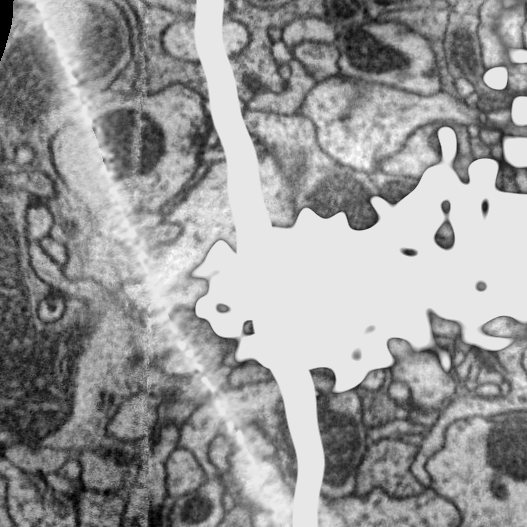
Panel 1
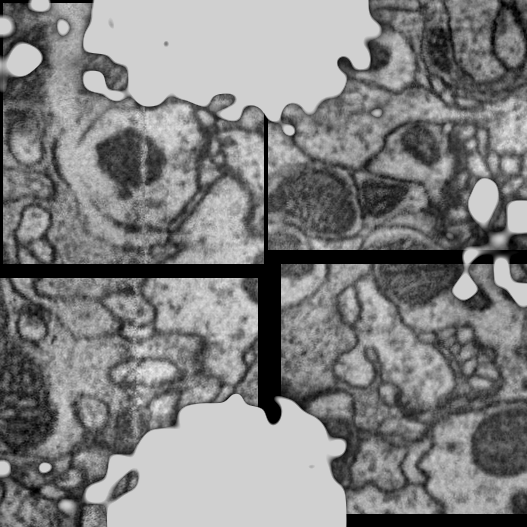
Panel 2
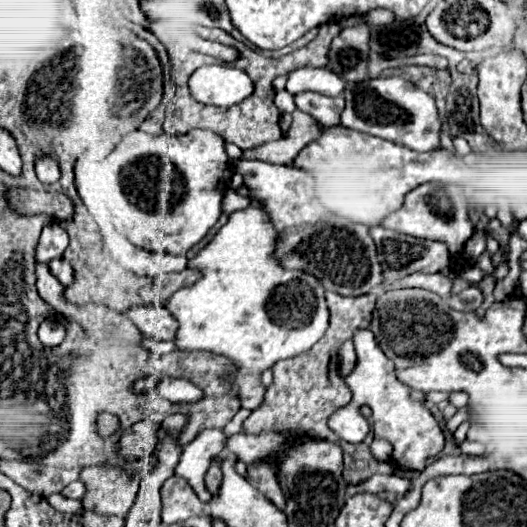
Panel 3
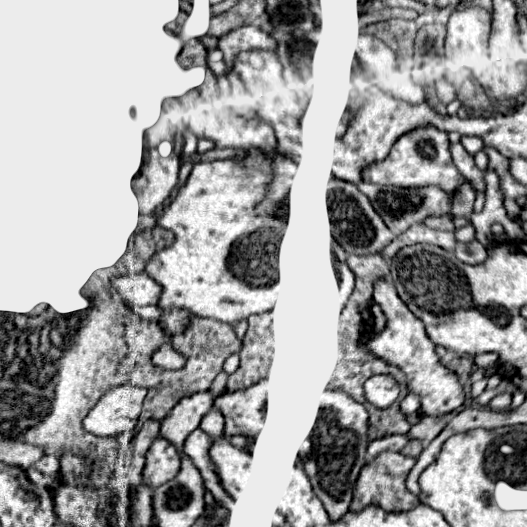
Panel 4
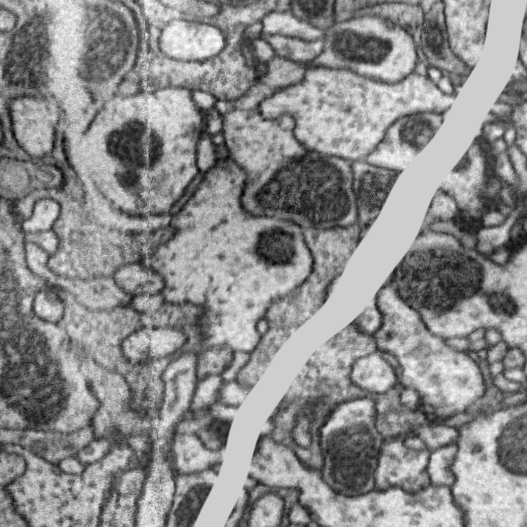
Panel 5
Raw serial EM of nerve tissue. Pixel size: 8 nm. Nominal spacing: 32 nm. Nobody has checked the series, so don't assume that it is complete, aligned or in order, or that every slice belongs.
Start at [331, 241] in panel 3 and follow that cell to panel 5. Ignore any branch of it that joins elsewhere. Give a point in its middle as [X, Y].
[284, 181]

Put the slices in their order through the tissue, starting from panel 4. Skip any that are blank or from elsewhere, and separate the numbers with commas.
4, 1, 3, 2, 5

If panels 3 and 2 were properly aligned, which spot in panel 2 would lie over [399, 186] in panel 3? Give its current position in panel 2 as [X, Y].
[378, 127]

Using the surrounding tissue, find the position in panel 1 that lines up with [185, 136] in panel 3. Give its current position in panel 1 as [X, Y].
[158, 93]

